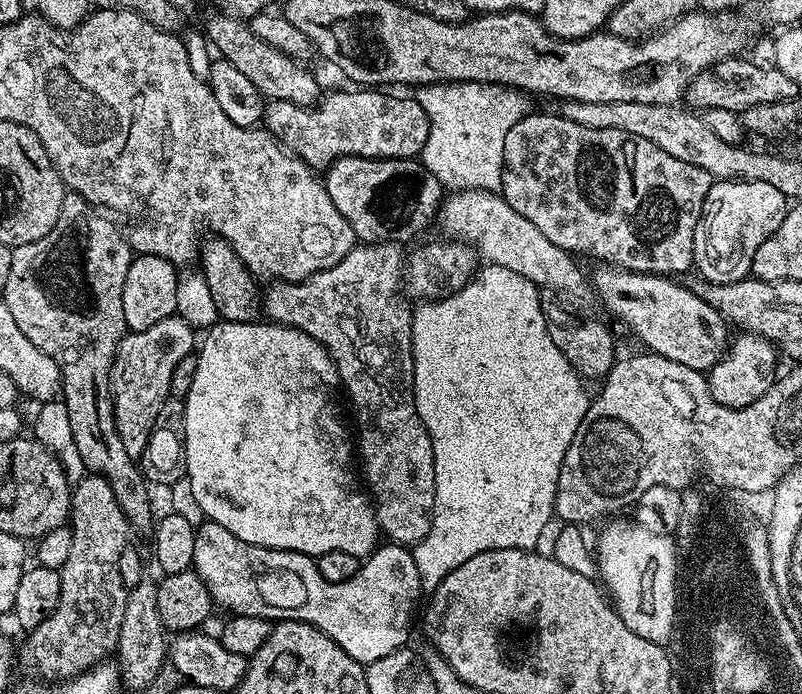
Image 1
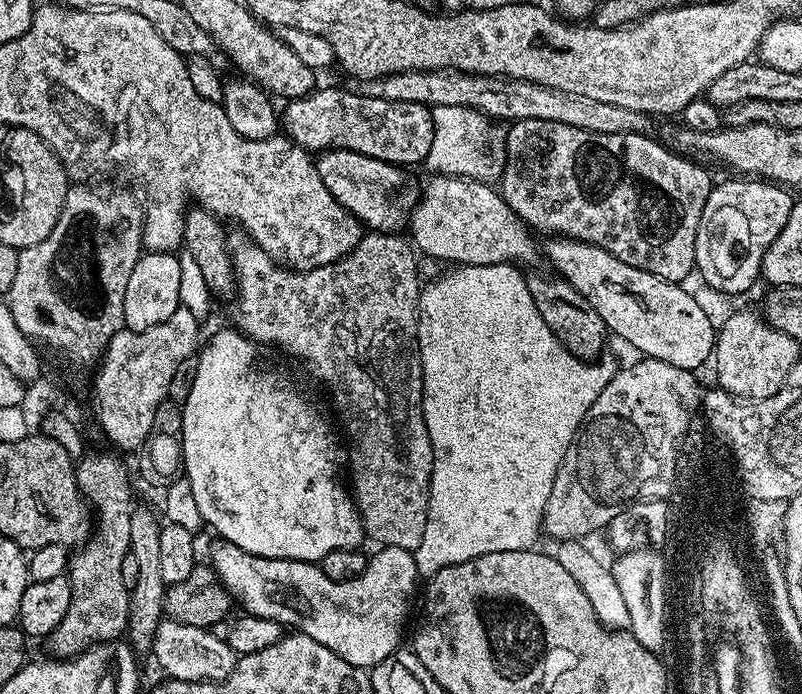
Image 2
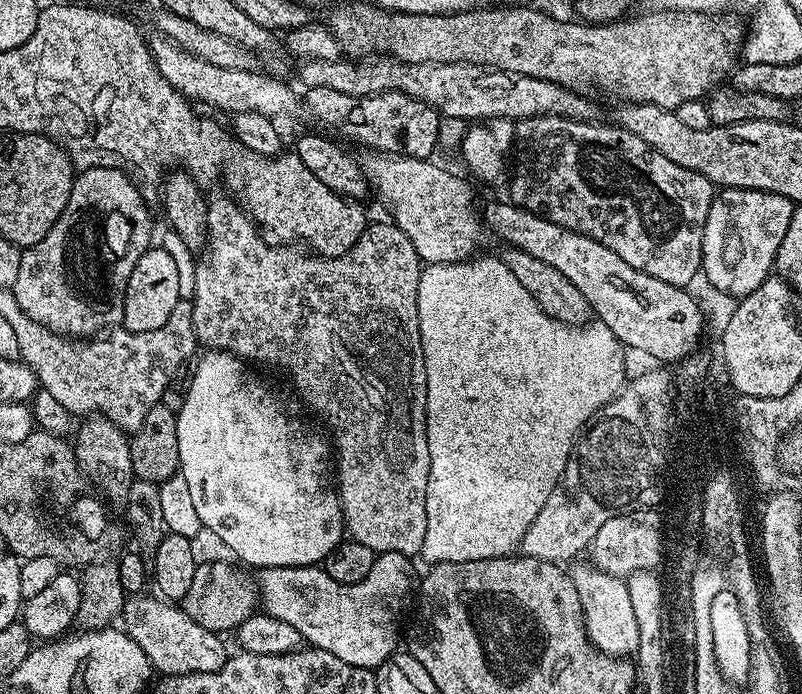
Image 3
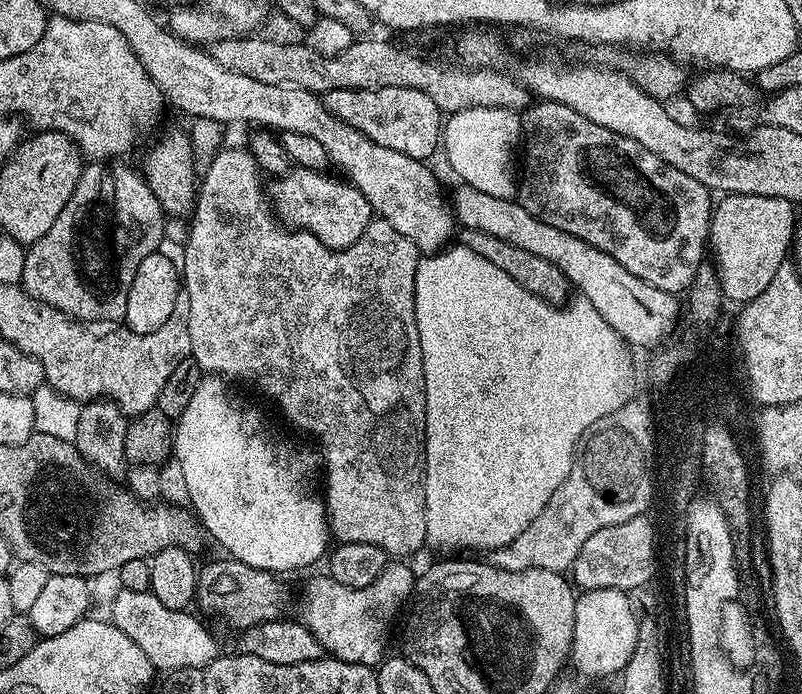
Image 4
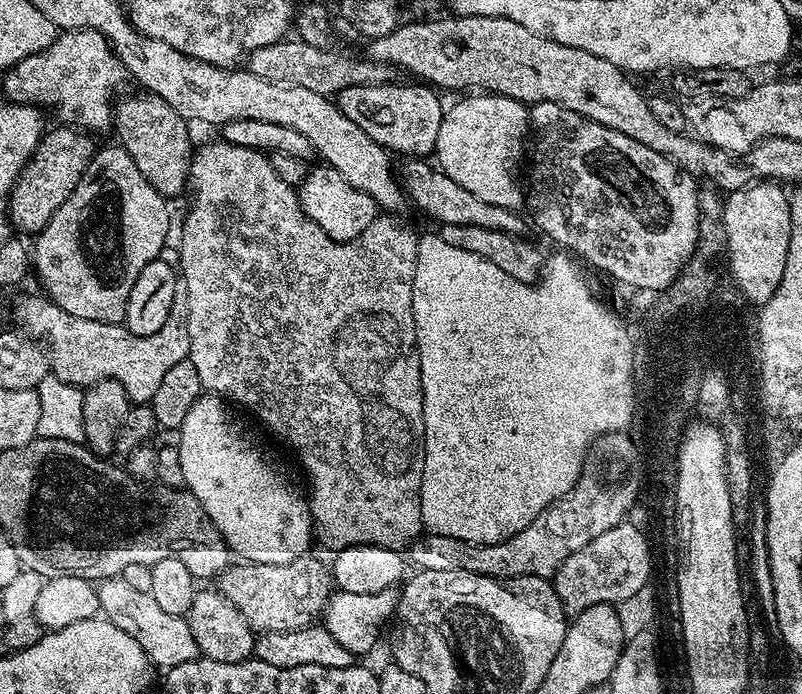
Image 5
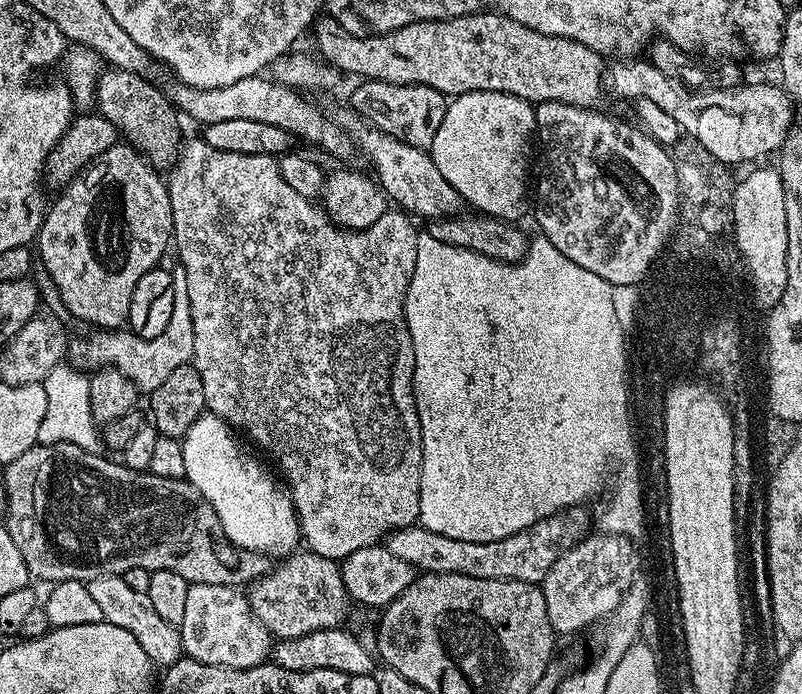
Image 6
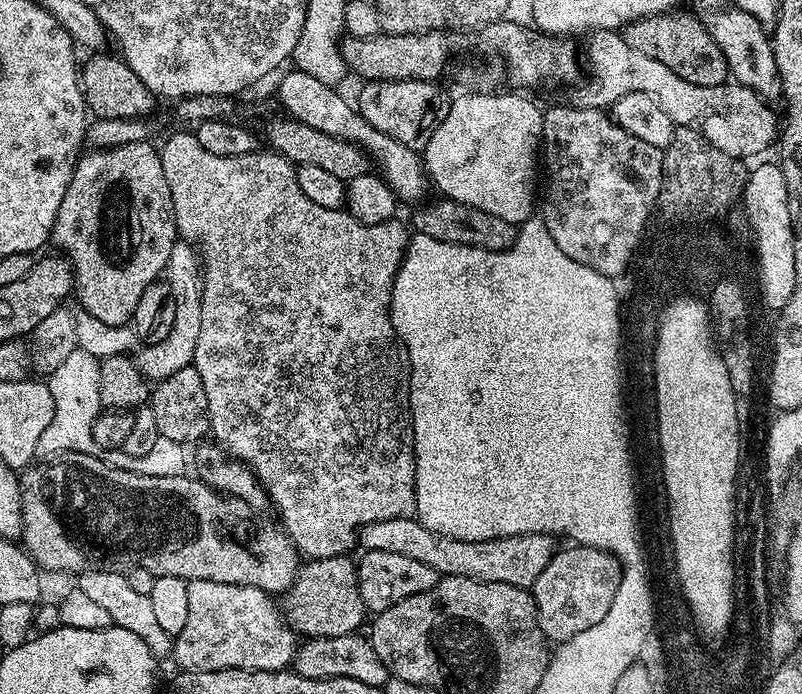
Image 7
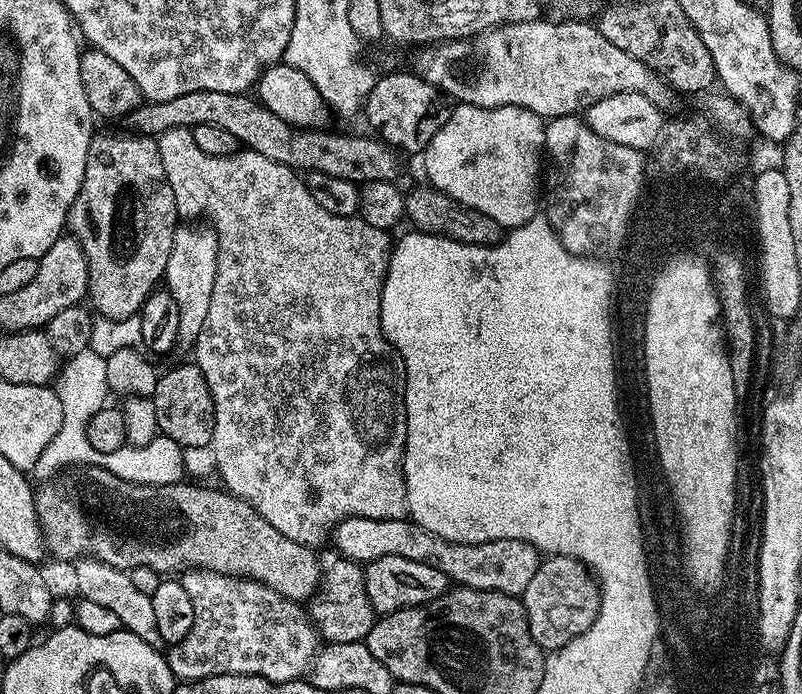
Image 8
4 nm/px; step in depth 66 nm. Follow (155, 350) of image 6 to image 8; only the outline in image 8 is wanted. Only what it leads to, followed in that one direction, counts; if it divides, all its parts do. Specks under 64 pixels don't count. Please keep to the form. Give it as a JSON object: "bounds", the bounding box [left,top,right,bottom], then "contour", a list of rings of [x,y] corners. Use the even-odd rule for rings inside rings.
{"bounds":[163,222,218,342],"contour":[[[200,222],[177,223],[163,279],[167,291],[171,292],[178,306],[180,340],[184,342],[186,340],[194,342],[202,330],[202,322],[206,322],[206,313],[210,311],[210,298],[214,294],[214,278],[216,277],[218,238],[215,227],[208,222],[196,223]]]}

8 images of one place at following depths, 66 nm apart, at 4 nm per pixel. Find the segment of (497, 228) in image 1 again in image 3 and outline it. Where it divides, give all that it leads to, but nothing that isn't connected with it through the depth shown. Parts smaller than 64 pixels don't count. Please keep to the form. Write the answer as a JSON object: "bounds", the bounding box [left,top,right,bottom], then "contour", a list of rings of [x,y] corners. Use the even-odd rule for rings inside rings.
{"bounds":[359,151,485,265],"contour":[[[365,151],[359,157],[360,169],[368,181],[369,189],[384,203],[389,212],[391,223],[398,225],[402,234],[410,238],[414,250],[418,250],[418,258],[425,265],[453,264],[459,260],[467,260],[472,252],[484,240],[485,225],[482,223],[481,213],[472,205],[472,188],[460,176],[447,172],[444,168],[432,164],[431,159],[419,160],[409,156],[394,156],[386,152]]]}

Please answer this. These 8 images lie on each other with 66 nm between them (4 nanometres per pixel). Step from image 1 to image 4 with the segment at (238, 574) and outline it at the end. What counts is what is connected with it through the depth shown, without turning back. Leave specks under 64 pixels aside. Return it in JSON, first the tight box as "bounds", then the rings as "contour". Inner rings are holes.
{"bounds":[298,562,415,667],"contour":[[[390,562],[382,574],[364,588],[343,586],[326,574],[312,579],[306,586],[306,599],[298,613],[300,622],[311,630],[331,657],[368,667],[379,665],[386,654],[384,644],[390,628],[415,591],[415,571],[404,564],[407,563]]]}

